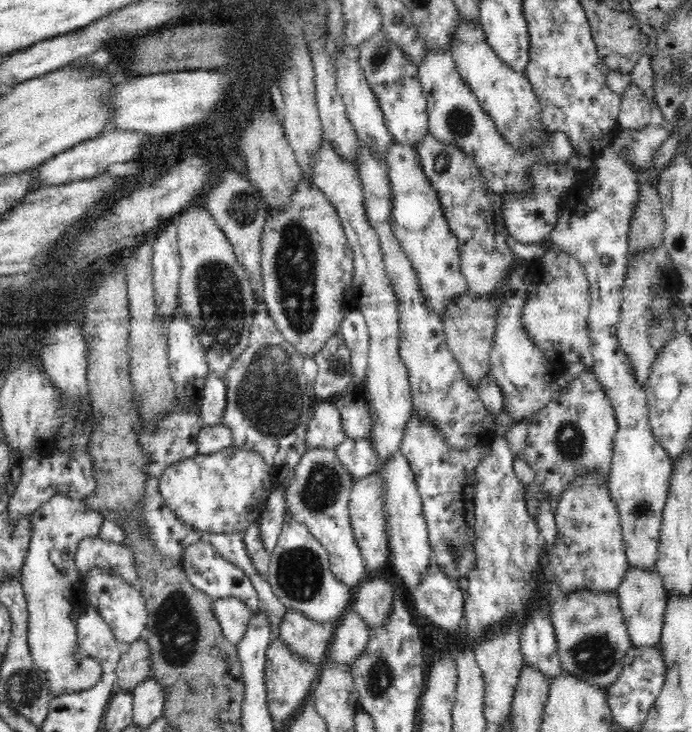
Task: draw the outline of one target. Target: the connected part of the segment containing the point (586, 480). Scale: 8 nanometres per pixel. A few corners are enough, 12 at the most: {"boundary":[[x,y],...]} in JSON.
{"boundary":[[606,477],[572,479],[548,556],[564,594],[618,592],[629,564]]}

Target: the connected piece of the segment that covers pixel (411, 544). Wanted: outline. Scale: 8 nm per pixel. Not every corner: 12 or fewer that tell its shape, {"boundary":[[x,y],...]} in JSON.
{"boundary":[[396,452],[379,476],[388,562],[413,593],[432,562],[414,472]]}

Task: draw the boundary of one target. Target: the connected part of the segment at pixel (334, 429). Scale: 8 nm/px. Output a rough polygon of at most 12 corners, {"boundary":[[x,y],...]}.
{"boundary":[[331,400],[313,407],[308,448],[334,450],[346,439]]}

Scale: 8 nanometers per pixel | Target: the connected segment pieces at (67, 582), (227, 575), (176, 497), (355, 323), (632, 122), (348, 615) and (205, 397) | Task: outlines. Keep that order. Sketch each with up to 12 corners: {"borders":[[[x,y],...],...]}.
{"borders":[[[59,495],[32,514],[27,639],[52,696],[100,680],[77,654],[75,563],[101,520]],[[200,539],[184,550],[192,586],[212,597],[234,596],[259,613],[252,581]],[[235,445],[164,470],[164,503],[202,532],[243,533],[275,485]],[[362,311],[344,314],[352,383],[364,384],[370,333]],[[635,83],[619,95],[620,129],[648,125],[652,106]],[[352,610],[335,625],[327,654],[351,666],[371,630]],[[206,373],[201,392],[204,425],[223,423],[227,383]]]}

